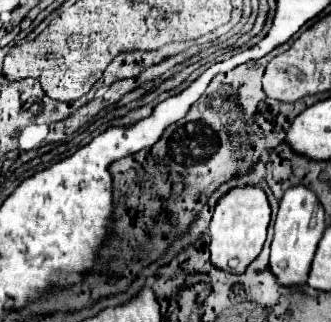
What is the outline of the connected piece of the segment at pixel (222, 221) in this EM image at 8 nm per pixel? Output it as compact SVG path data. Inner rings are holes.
M242 186L230 190L214 208L210 222L210 264L230 274L242 274L262 252L270 222L270 204L258 186Z

